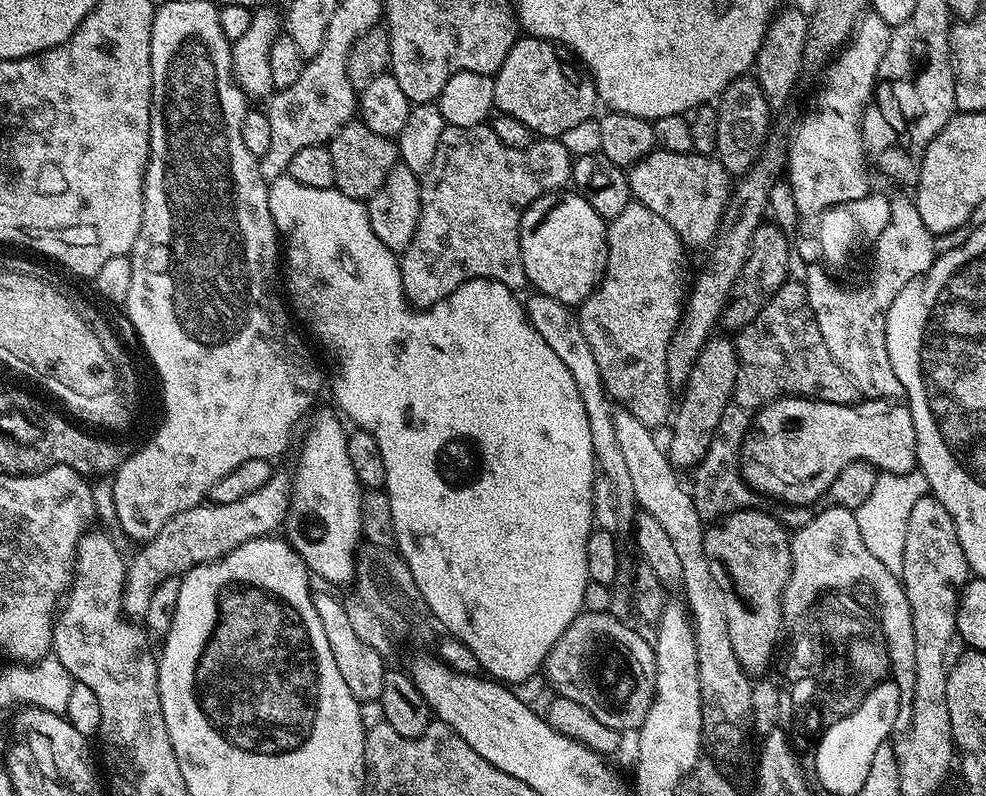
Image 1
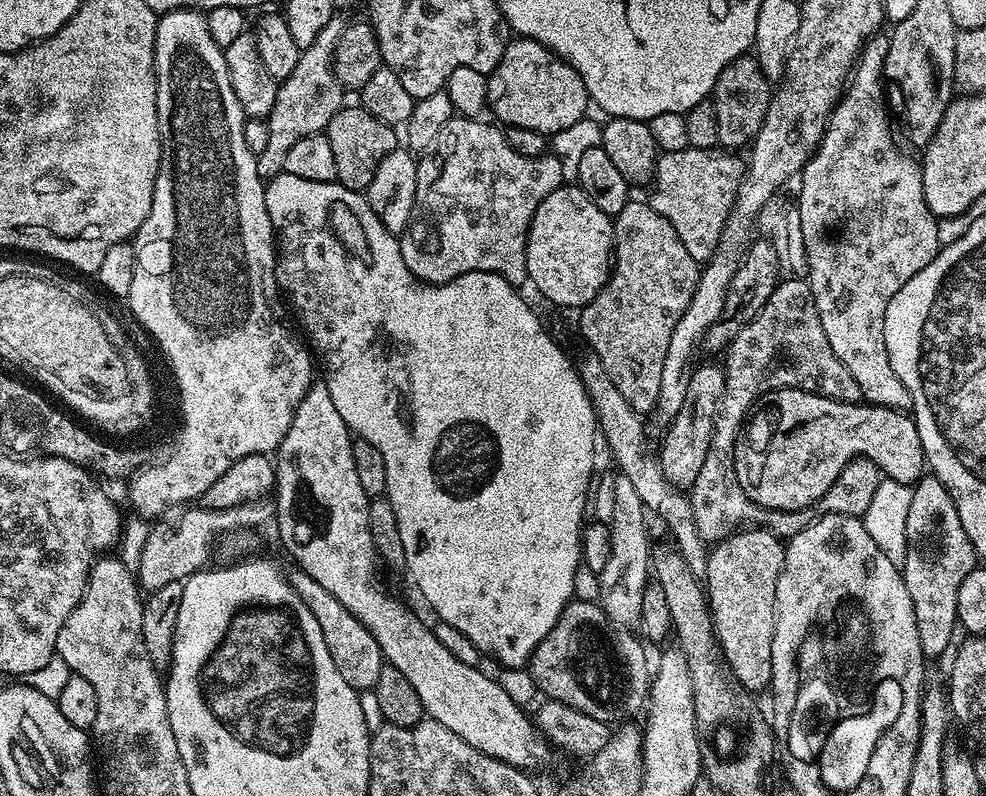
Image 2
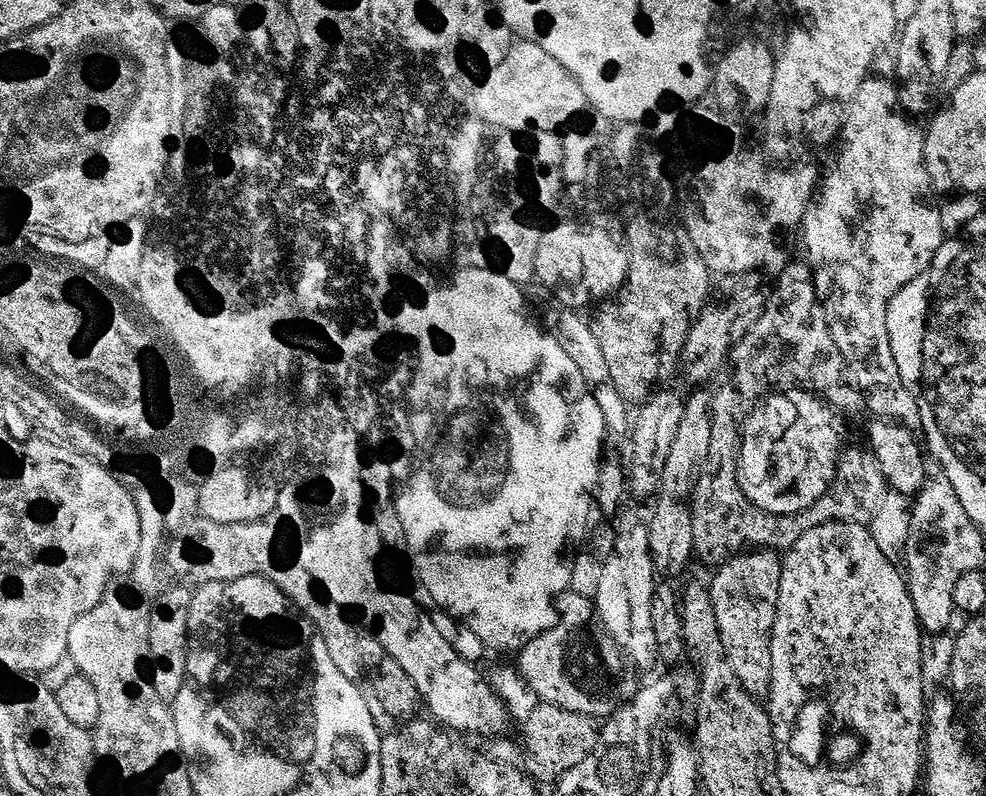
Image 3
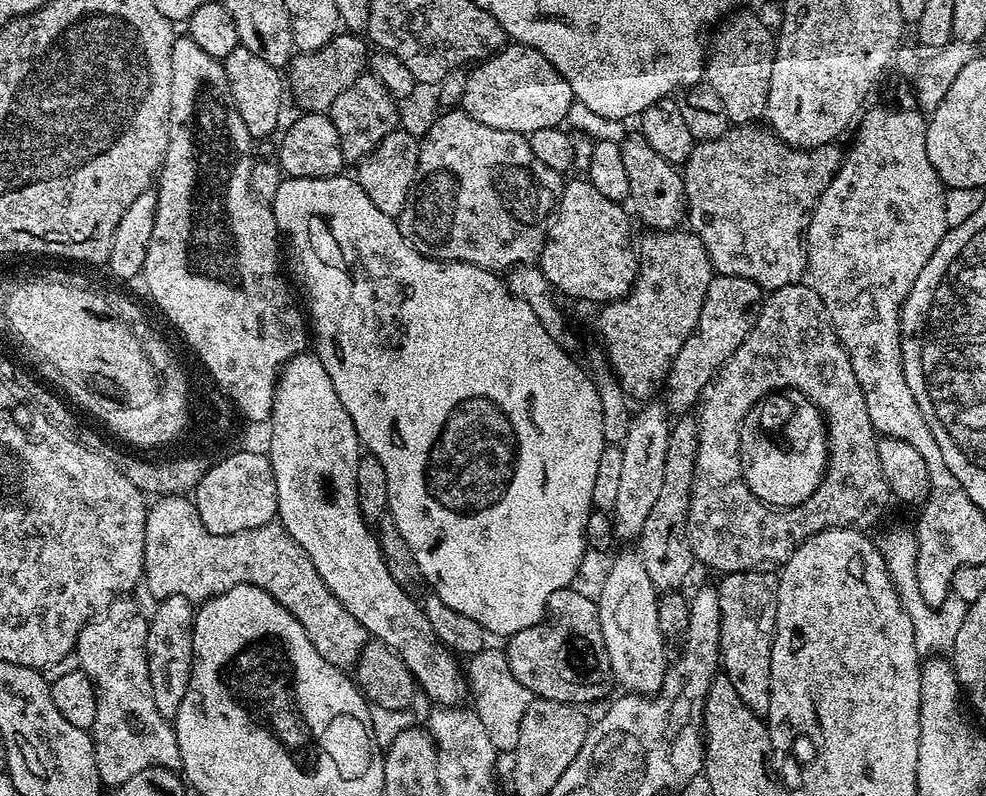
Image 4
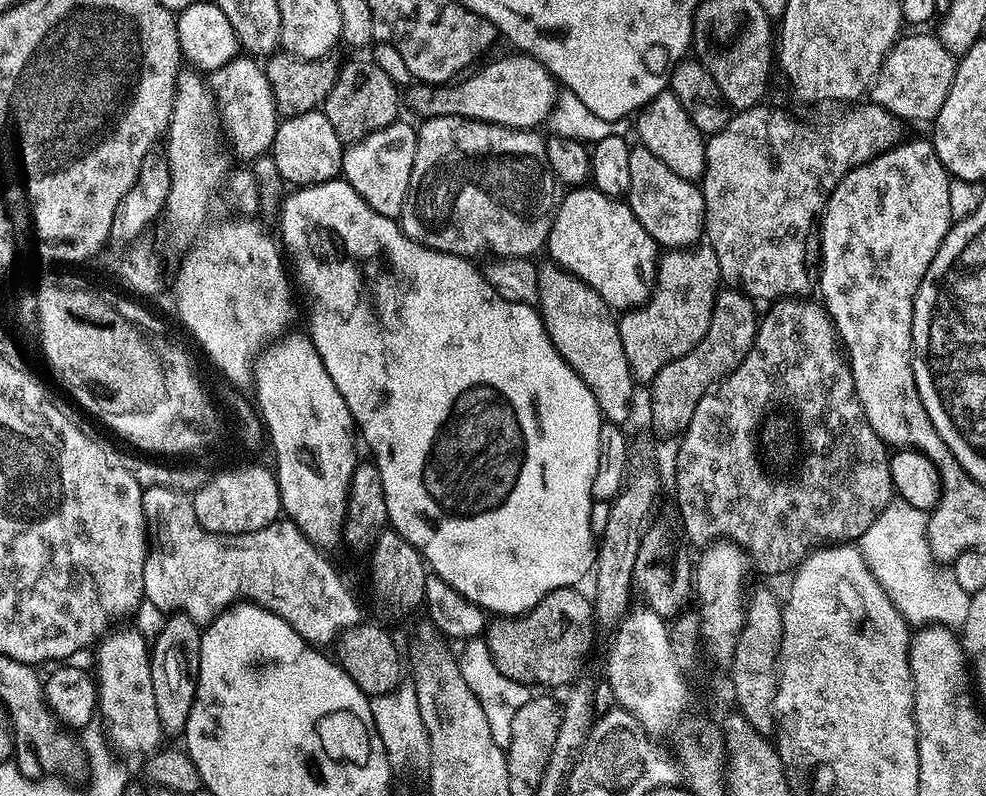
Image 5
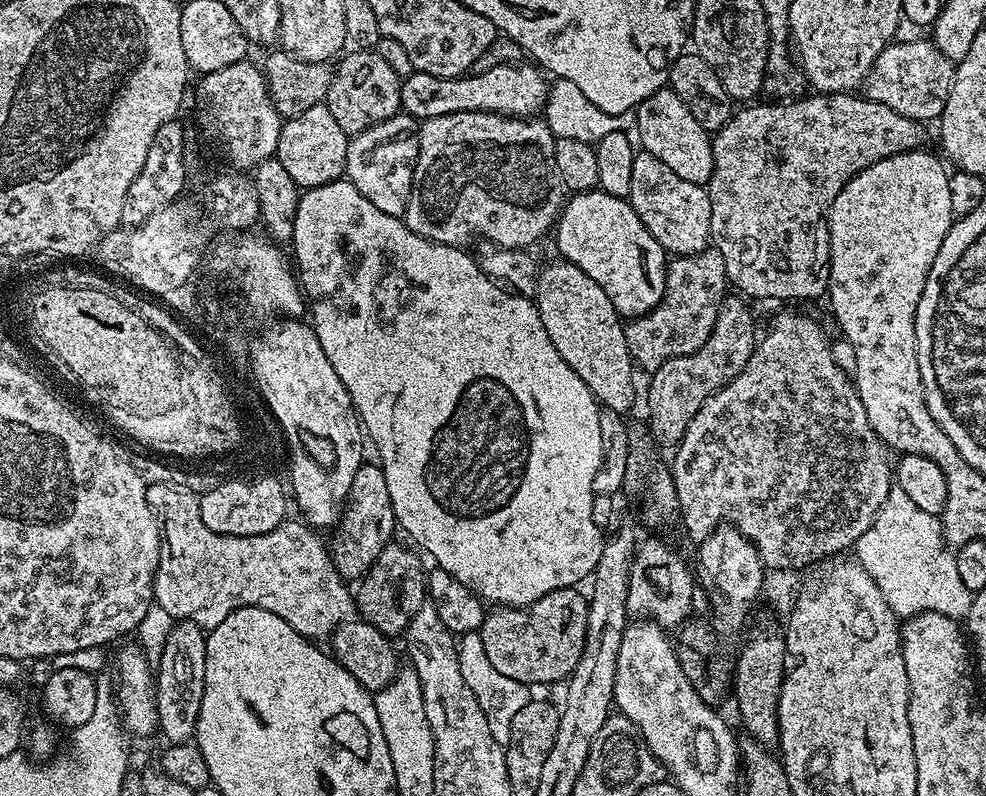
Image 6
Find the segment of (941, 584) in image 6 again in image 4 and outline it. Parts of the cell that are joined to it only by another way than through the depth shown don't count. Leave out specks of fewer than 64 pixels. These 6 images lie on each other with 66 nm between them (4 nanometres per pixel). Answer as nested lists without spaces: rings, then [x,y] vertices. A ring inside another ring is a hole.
[[[892,528],[884,537],[879,537],[878,547],[884,556],[888,573],[892,579],[892,587],[900,596],[906,614],[910,614],[910,622],[916,631],[918,647],[921,653],[928,654],[931,648],[951,649],[952,640],[958,638],[958,629],[968,613],[968,605],[957,596],[949,595],[948,601],[939,609],[932,608],[918,590],[918,574],[916,573],[916,538],[911,531],[904,528]]]

